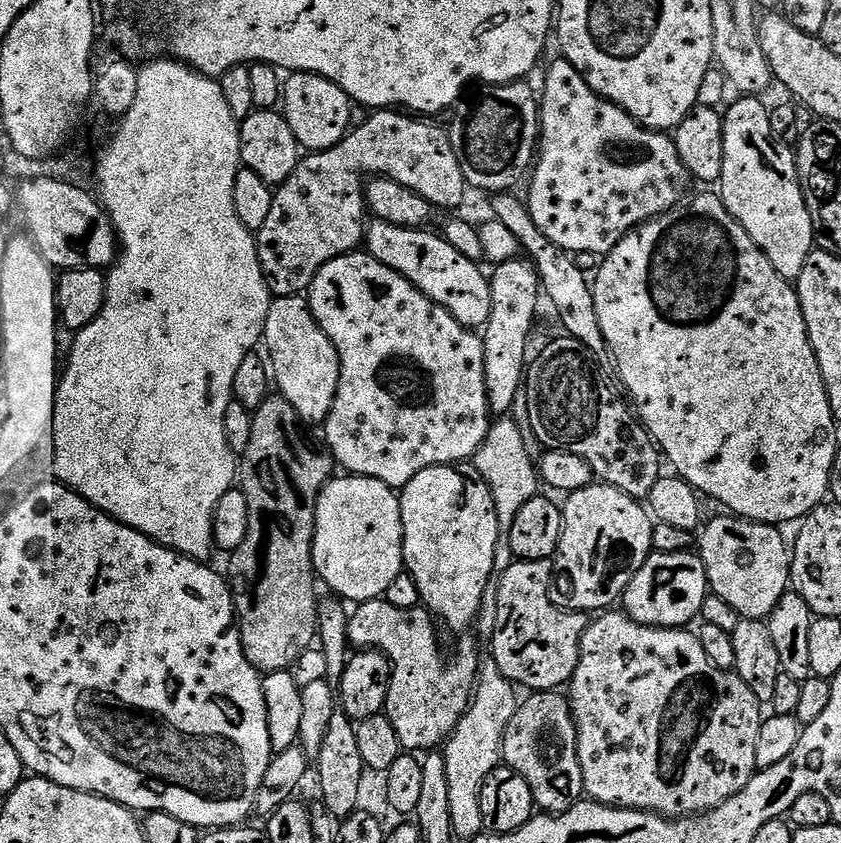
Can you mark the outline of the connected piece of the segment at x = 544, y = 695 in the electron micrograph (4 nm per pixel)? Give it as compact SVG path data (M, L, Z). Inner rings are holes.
M560 690L532 692L529 697L517 707L506 730L502 760L526 778L537 809L548 814L565 812L580 803L585 795L572 706L569 697Z

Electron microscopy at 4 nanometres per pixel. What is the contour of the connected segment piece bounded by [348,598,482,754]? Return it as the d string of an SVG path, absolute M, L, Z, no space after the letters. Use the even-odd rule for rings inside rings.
M383 598L379 600L365 600L357 603L351 609L348 617L348 643L355 646L357 649L364 650L379 650L384 653L392 662L392 685L388 691L388 702L386 705L386 715L390 723L394 726L394 734L398 734L398 742L401 749L407 750L409 753L419 753L419 748L428 748L424 750L436 750L447 741L448 737L452 735L453 730L458 726L458 722L464 717L464 711L468 709L468 705L472 703L472 694L476 690L476 681L480 671L480 662L482 659L481 653L476 653L475 639L464 640L460 644L460 649L456 652L456 657L447 664L444 661L444 656L440 653L440 640L436 637L437 625L434 623L434 617L431 612L425 610L423 607L411 608L410 610L398 610L398 606L390 606L390 602Z

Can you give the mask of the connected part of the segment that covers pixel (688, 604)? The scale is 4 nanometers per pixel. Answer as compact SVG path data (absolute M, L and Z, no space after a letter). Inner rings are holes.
M695 551L662 554L653 552L648 560L634 574L630 586L626 586L622 597L623 611L634 622L651 628L683 628L701 615L704 600L710 595L706 566Z

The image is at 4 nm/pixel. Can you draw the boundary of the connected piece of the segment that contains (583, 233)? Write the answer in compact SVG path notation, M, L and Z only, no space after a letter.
M557 58L549 66L548 73L544 76L544 93L542 91L539 93L538 103L540 106L538 159L535 161L534 171L531 173L531 176L533 175L532 185L528 188L526 203L528 205L528 213L534 218L534 226L538 226L538 230L542 230L542 234L546 234L546 238L550 238L550 242L557 244L565 252L575 254L580 251L590 251L591 254L599 258L603 257L605 254L612 252L614 246L618 246L618 242L622 242L622 238L626 238L629 232L639 228L642 224L648 223L650 220L656 219L663 212L670 211L685 199L684 191L687 190L688 184L690 185L690 177L676 149L675 139L663 131L645 128L644 125L639 124L634 117L626 114L616 104L611 104L603 96L599 96L582 78L580 71L569 60Z

